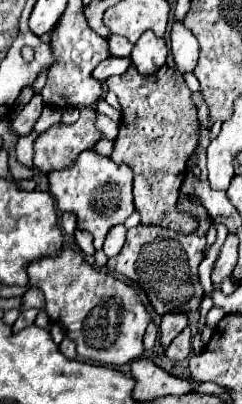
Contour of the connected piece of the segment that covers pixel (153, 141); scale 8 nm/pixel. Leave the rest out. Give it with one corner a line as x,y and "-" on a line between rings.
131,63
129,69
123,75
113,75
105,81
107,89
111,89
121,103
121,123
119,123
119,135
113,143
111,159
115,163
127,163
133,173
133,195
135,195
135,209
141,213
143,225
167,225
171,229
179,229
183,233
192,233
198,226
195,217
183,217
177,213
177,193
181,187
181,181
185,177
187,159
197,147
197,111
189,101
191,91
187,89
185,81
181,79
181,73
173,67
163,65
151,75
139,75
135,65

